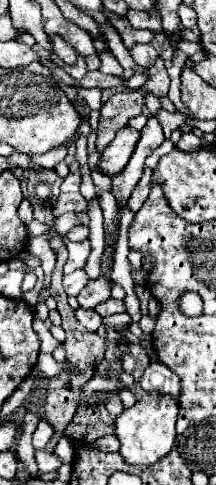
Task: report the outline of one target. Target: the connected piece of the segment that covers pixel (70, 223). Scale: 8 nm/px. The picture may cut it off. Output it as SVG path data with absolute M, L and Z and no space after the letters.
M65 213L56 218L52 226L54 226L55 231L61 235L65 236L74 226L80 224L78 216L76 213Z

